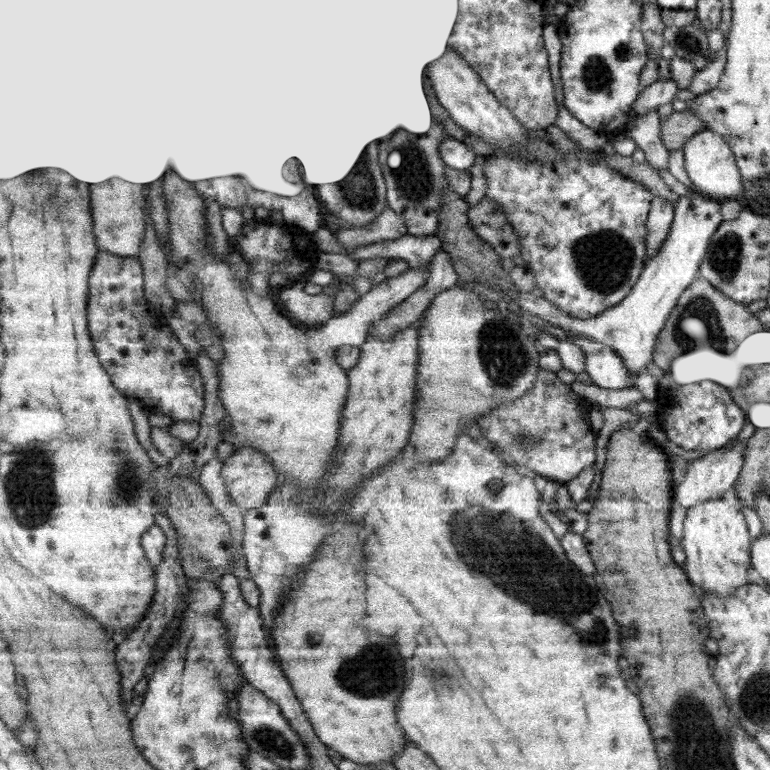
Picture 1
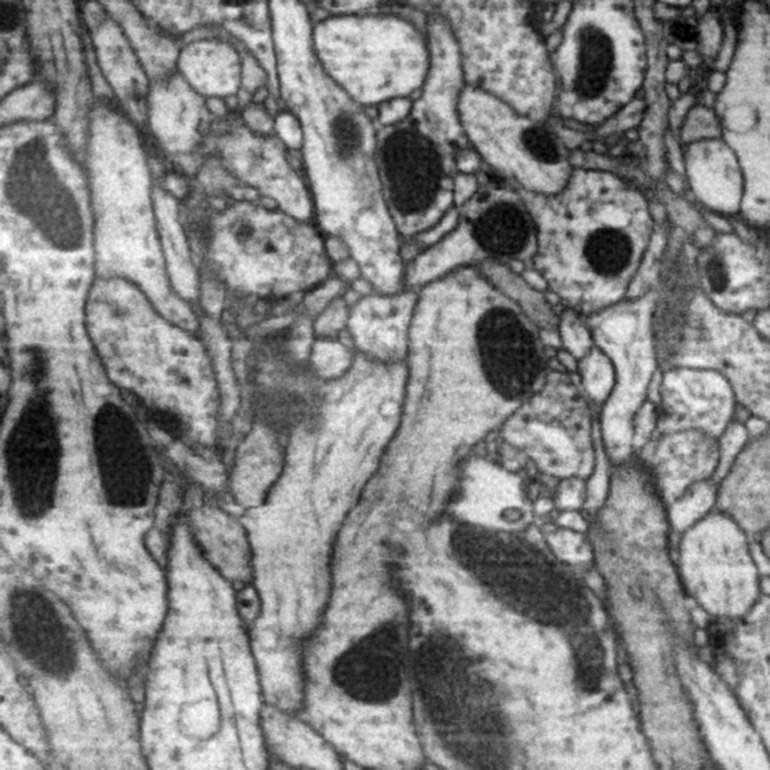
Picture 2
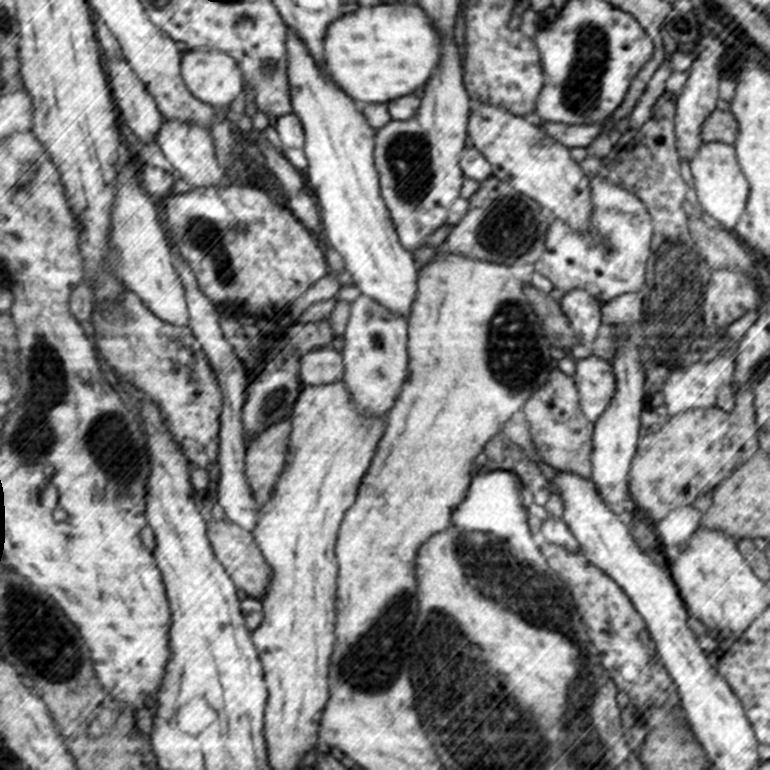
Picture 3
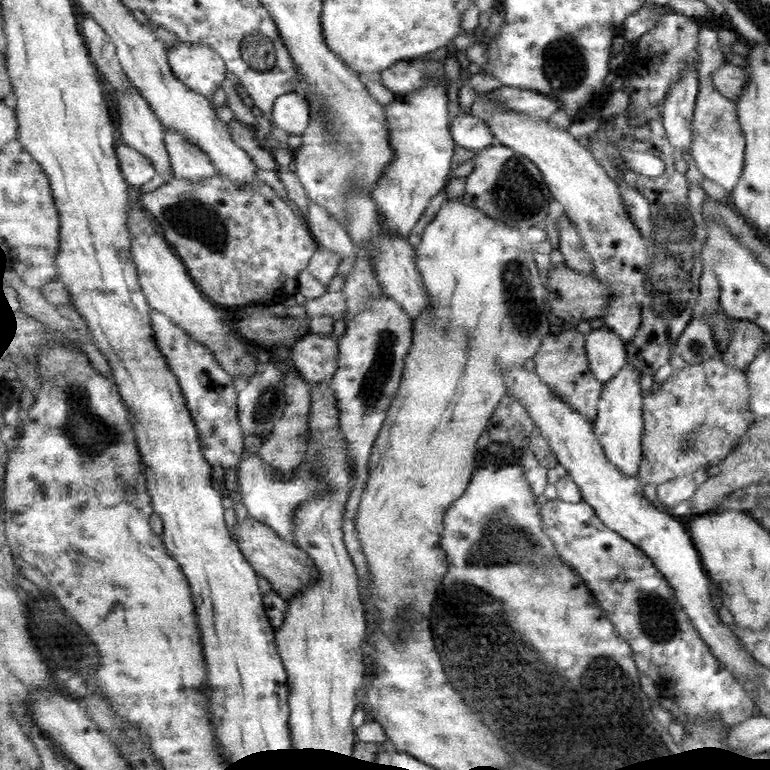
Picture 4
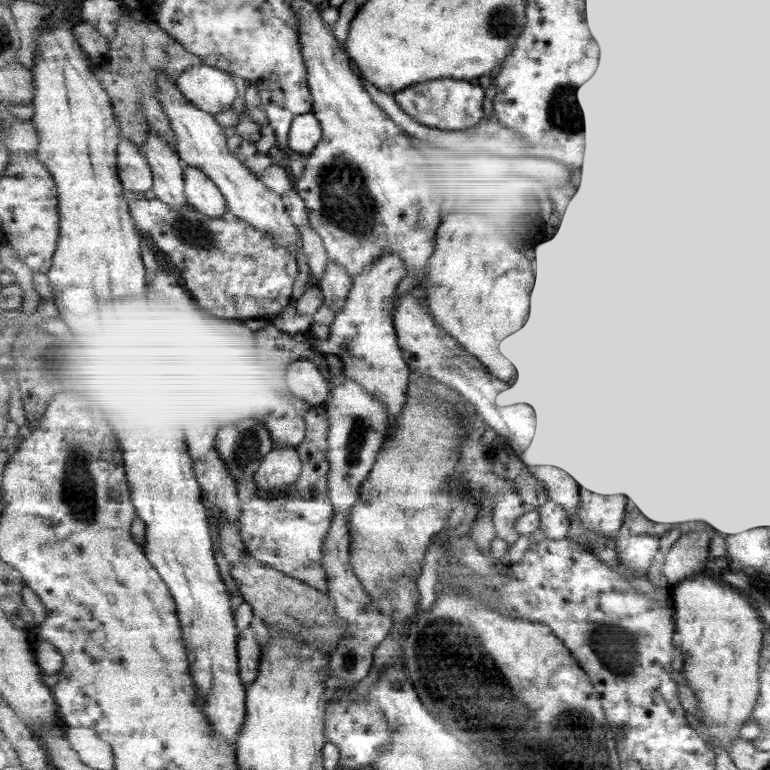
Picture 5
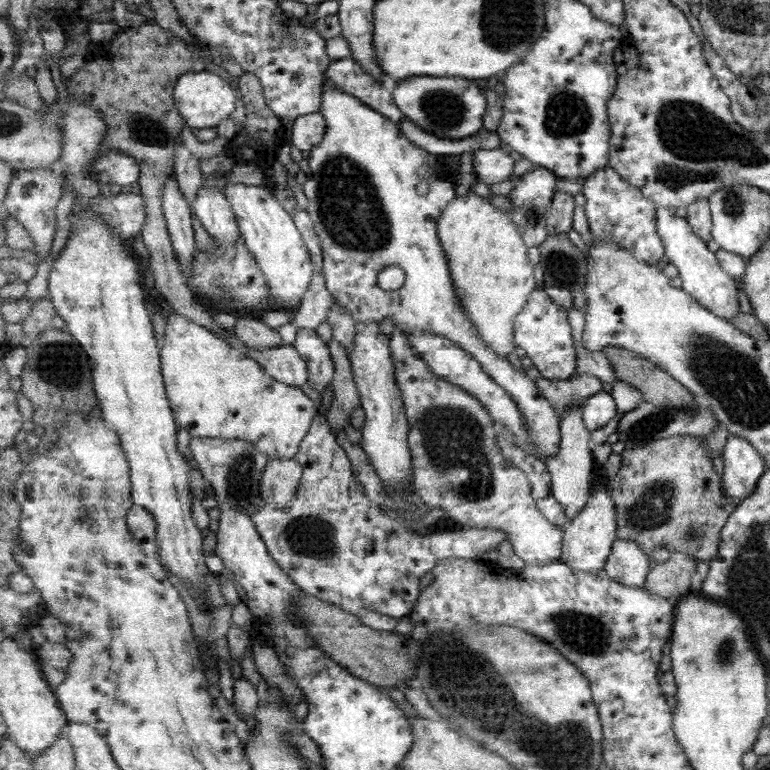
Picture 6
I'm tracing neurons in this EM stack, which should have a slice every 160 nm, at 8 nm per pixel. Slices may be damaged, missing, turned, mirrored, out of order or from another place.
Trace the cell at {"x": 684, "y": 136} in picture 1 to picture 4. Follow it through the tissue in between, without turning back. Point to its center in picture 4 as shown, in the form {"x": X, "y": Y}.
{"x": 732, "y": 81}

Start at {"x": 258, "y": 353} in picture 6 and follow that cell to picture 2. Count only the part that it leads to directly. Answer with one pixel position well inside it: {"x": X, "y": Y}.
{"x": 330, "y": 359}

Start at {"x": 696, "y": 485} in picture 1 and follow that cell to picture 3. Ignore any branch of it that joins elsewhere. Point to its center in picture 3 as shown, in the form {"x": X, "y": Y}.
{"x": 683, "y": 524}

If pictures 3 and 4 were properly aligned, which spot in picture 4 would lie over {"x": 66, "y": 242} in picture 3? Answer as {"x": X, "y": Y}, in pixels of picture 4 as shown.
{"x": 63, "y": 237}

